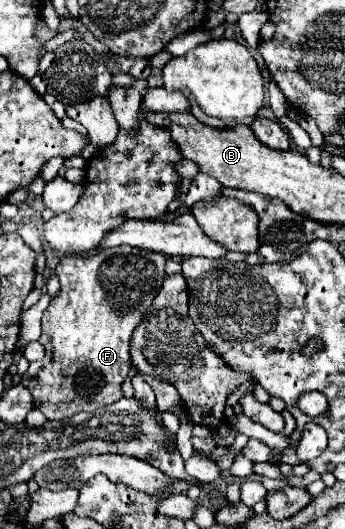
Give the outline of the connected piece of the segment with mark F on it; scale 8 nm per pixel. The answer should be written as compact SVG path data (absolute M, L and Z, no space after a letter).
M115 246L103 248L95 254L65 256L55 274L61 282L59 296L43 314L43 332L39 342L45 348L45 358L31 362L29 370L23 374L21 384L33 394L35 406L45 414L47 420L65 420L77 412L95 412L97 408L109 406L123 398L121 382L129 376L129 338L135 326L145 316L153 298L159 294L161 282L165 278L165 256L159 252L149 252L141 248Z

